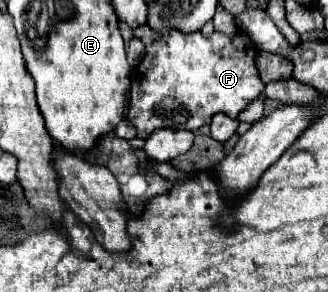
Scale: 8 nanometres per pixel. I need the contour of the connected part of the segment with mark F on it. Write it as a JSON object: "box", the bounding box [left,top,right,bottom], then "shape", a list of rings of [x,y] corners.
{"box":[127,25,265,139],"shape":[[[147,25],[137,27],[133,33],[147,49],[143,61],[133,71],[127,115],[141,139],[147,139],[159,127],[195,131],[209,125],[215,113],[237,117],[249,103],[259,99],[265,87],[255,67],[255,43],[241,31],[235,39],[223,33],[213,33],[209,39],[201,33],[183,35],[181,31],[161,35]]]}

